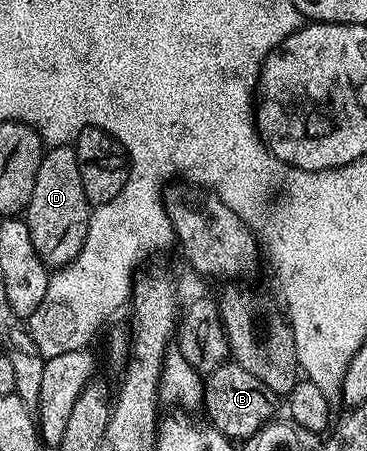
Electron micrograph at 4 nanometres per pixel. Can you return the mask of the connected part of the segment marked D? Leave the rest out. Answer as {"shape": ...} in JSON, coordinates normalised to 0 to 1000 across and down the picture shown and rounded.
{"shape":[[[139,324],[114,346],[87,437],[65,466],[65,488],[90,545],[128,594],[161,596],[202,579],[237,525],[248,461],[229,428],[215,353],[199,324]]]}

